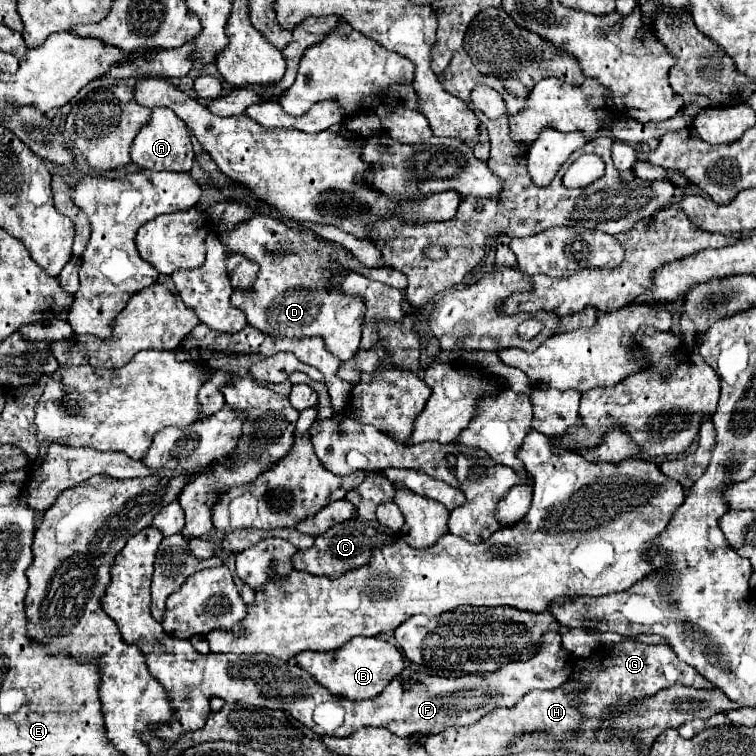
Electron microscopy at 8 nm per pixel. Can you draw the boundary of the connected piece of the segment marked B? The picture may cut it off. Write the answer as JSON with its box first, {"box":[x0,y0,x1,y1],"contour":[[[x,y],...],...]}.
{"box":[295,637,403,701],"contour":[[[353,637],[343,647],[329,653],[301,651],[295,657],[295,663],[313,675],[313,679],[329,689],[335,697],[349,701],[365,701],[379,695],[403,671],[403,657],[399,649],[377,637]]]}

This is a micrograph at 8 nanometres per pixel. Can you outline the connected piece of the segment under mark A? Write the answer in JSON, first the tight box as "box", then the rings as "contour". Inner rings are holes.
{"box":[131,107,195,171],"contour":[[[153,107],[149,123],[141,127],[141,131],[137,133],[137,137],[131,145],[131,159],[143,169],[189,171],[195,155],[193,155],[191,139],[189,139],[187,125],[183,123],[183,119],[179,119],[175,115],[175,111],[171,111],[169,107]]]}

